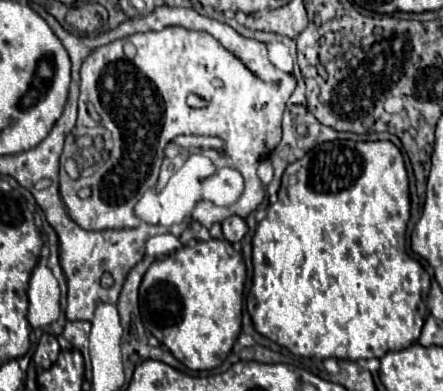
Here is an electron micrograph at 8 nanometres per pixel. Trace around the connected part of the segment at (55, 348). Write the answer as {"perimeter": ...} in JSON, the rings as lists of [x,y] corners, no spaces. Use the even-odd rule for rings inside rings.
{"perimeter":[[[44,334],[44,336],[40,338],[40,342],[38,342],[36,352],[34,352],[34,364],[36,364],[38,368],[44,368],[44,370],[46,370],[46,368],[50,368],[50,366],[56,362],[58,352],[60,352],[60,344],[58,344],[56,336]]]}

